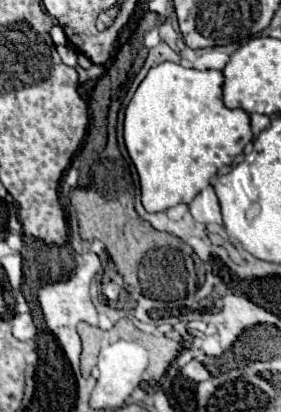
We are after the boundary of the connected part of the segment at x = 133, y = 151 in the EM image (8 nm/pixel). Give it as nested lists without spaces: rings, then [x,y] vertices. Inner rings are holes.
[[[162,62],[146,74],[134,92],[124,118],[124,140],[128,154],[140,176],[142,204],[148,212],[164,212],[180,202],[190,204],[194,196],[210,184],[210,178],[222,168],[230,166],[252,140],[250,114],[244,110],[230,110],[222,102],[224,76],[218,70],[194,70],[174,62]]]

